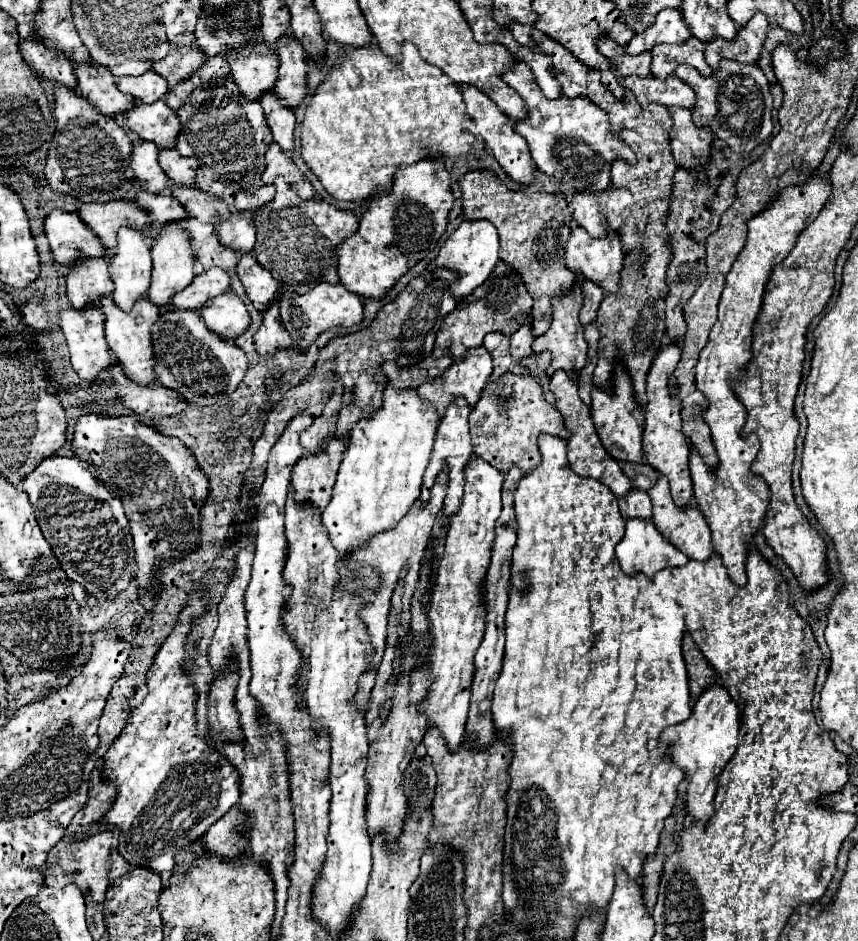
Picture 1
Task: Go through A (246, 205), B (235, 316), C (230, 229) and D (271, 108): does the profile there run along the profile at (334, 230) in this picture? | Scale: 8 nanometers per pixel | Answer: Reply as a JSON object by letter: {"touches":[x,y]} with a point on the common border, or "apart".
{"A":{"touches":[268,201]},"B":"apart","C":{"touches":[255,231]},"D":"apart"}

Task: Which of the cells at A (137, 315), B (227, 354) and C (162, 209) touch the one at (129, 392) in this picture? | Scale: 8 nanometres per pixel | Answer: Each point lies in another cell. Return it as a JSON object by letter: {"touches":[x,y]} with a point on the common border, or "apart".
{"A":{"touches":[131,379]},"B":{"touches":[172,389]},"C":"apart"}

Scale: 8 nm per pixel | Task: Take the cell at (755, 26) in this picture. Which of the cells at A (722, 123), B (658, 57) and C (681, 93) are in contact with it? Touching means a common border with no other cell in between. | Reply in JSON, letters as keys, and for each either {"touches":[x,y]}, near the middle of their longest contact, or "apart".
{"A":{"touches":[735,61]},"B":{"touches":[705,59]},"C":"apart"}

